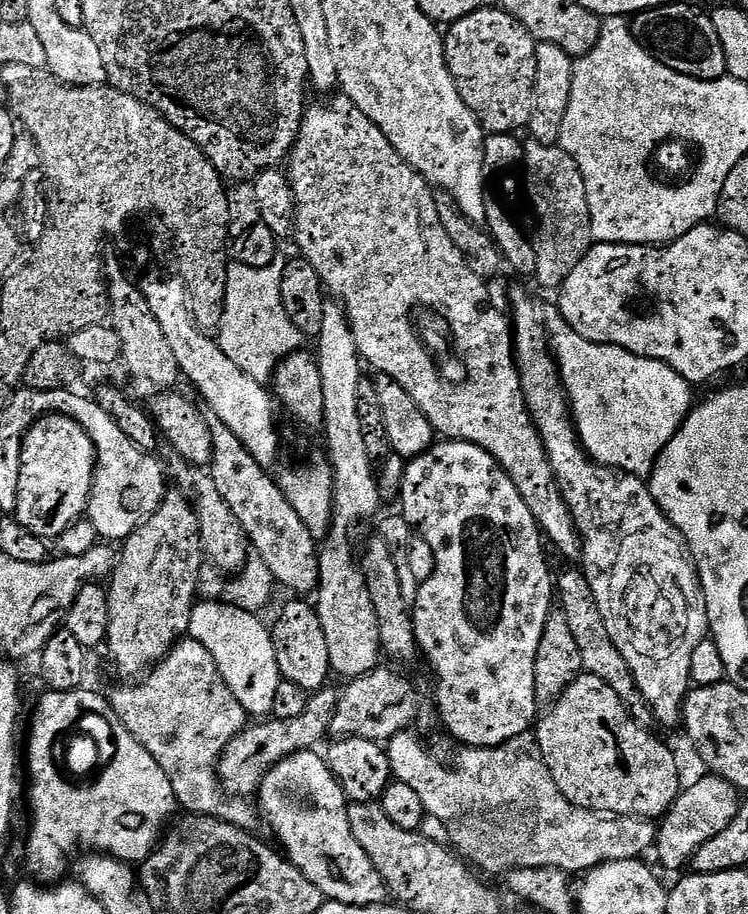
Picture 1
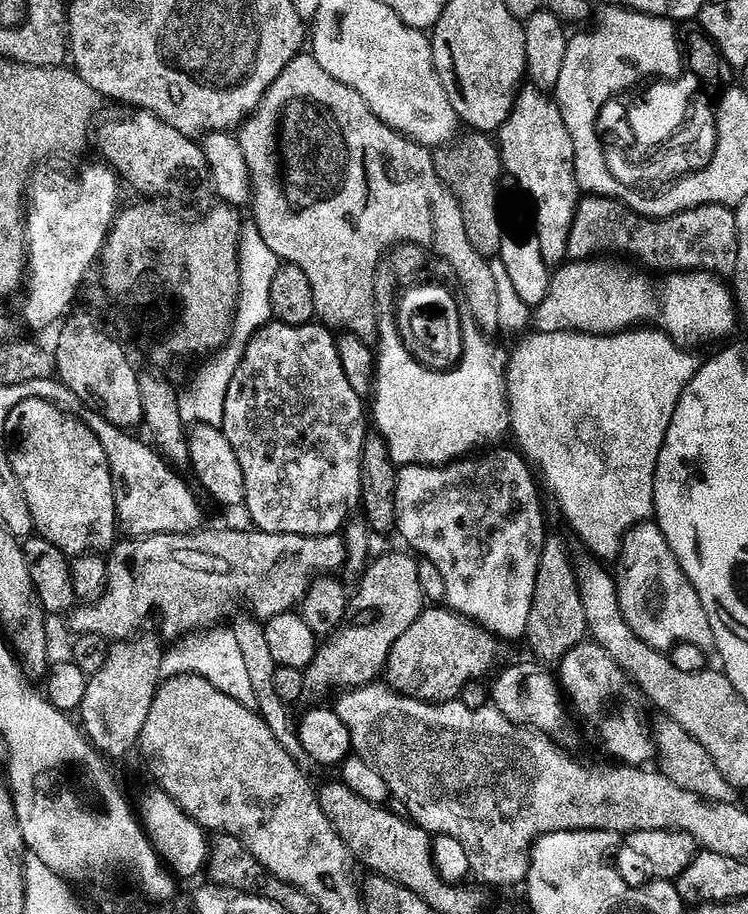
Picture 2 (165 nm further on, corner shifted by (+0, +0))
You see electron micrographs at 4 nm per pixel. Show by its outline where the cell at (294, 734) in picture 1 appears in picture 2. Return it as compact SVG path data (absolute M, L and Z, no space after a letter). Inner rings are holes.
M384 556L381 560L373 559L364 568L359 577L360 589L350 600L350 608L356 612L372 612L361 624L349 623L341 627L327 642L316 649L312 665L304 672L304 687L309 693L324 696L331 688L355 690L371 685L380 671L389 665L394 642L414 626L414 622L426 607L425 594L419 585L417 557ZM349 627L349 628L348 628ZM329 643L329 644L326 644Z

